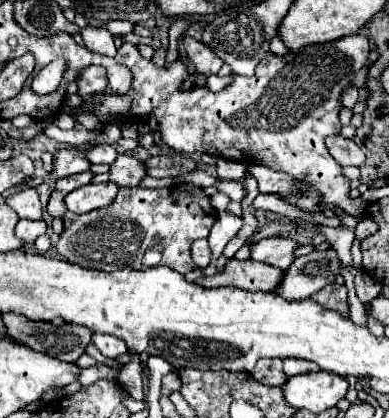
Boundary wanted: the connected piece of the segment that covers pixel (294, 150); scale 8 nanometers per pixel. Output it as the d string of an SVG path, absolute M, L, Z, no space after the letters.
M352 34L338 38L334 42L326 44L312 44L306 48L300 48L298 52L288 52L284 58L278 58L274 54L268 54L264 62L256 68L256 74L250 78L236 76L230 86L226 86L220 92L210 92L202 86L184 88L184 82L188 78L188 70L180 60L174 60L166 68L158 68L152 58L140 56L134 44L122 44L118 48L118 60L122 60L124 66L128 66L134 74L134 88L128 96L118 94L106 94L106 70L102 66L88 66L84 72L76 78L78 84L78 96L84 98L82 108L88 114L94 114L100 122L120 122L120 124L140 124L150 118L156 120L162 142L170 146L176 152L184 154L212 154L218 158L230 158L244 164L262 164L272 170L288 172L288 176L296 180L304 180L312 190L316 190L322 196L322 202L336 204L344 212L352 216L360 216L366 208L366 202L362 198L350 200L348 198L348 178L340 174L340 166L332 160L324 146L324 138L330 134L338 134L340 120L340 92L346 88L346 84L354 84L362 88L366 84L366 72L368 72L368 38L362 34Z

